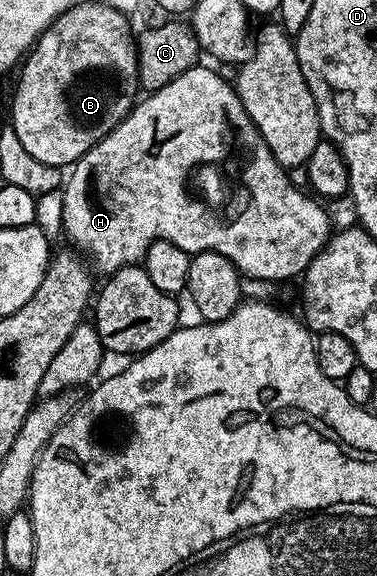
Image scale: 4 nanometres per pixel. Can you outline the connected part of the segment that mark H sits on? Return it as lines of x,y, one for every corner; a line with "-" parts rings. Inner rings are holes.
202,66
189,67
184,73
180,73
180,77
176,77
159,91
149,92
142,97
146,99
139,98
130,108
130,113
125,115
96,146
88,149
84,157
80,157
77,163
73,164
64,183
62,230
65,238
68,237
75,243
71,244
89,260
95,272
113,273
125,267
141,264
150,246
158,239
163,239
172,241
172,245
180,245
180,249
184,249
191,257
199,255
201,251
220,253
228,257
228,261
232,261
232,265
238,268
247,280
294,279
297,275
299,278
305,272
306,266
322,252
323,245
330,240
330,215
313,194
297,187
290,180
287,168
280,166
276,157
272,157
272,149
268,149
262,134
248,117
235,84
231,80
229,83
224,76
217,75
212,68

